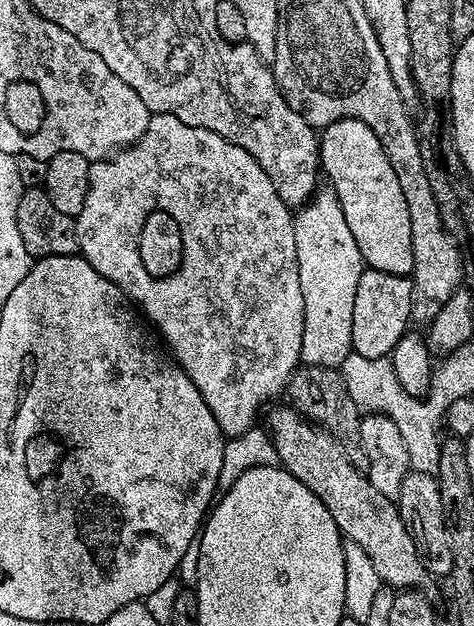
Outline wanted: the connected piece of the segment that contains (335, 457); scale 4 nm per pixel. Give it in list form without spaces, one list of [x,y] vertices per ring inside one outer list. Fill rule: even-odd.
[[[286,408],[275,409],[271,414],[269,414],[270,412],[266,414],[268,417],[265,425],[269,430],[271,443],[275,446],[278,464],[289,470],[297,479],[301,479],[301,483],[305,483],[305,487],[309,487],[309,491],[313,491],[317,495],[317,499],[321,499],[321,503],[325,503],[329,515],[333,515],[333,523],[337,523],[339,532],[343,534],[344,538],[363,548],[366,555],[369,555],[369,560],[373,563],[374,570],[377,571],[384,586],[396,591],[422,590],[424,588],[422,585],[429,581],[429,574],[419,559],[415,540],[411,538],[408,522],[405,520],[404,514],[399,512],[398,504],[392,498],[381,495],[381,491],[377,491],[377,487],[373,487],[373,483],[364,470],[353,467],[349,455],[345,455],[341,443],[333,434],[306,420],[298,409]]]

